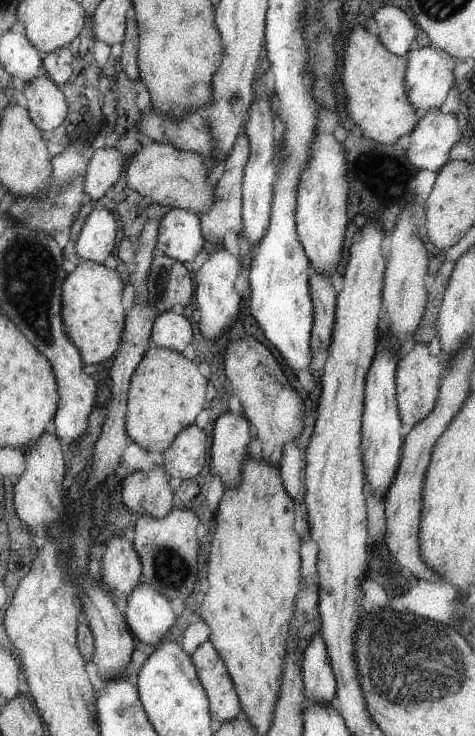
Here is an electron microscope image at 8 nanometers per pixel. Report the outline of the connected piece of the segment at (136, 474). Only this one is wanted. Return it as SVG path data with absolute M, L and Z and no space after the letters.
M152 468L150 472L132 471L132 474L122 480L122 502L130 513L138 516L152 516L156 520L162 520L168 516L168 512L174 506L174 494L172 486L168 486L169 476L163 468Z

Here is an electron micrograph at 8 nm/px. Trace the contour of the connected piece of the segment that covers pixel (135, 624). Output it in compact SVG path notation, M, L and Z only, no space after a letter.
M144 582L126 599L126 620L142 644L158 644L174 626L176 616L170 602Z

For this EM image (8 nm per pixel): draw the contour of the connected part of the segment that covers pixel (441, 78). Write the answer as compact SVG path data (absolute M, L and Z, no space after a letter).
M423 46L414 51L410 51L407 55L407 64L405 72L406 92L409 93L409 101L419 117L425 115L430 110L440 110L440 106L444 104L444 100L449 98L450 91L455 86L454 71L455 61L452 56L448 56L446 52L435 49L432 46Z

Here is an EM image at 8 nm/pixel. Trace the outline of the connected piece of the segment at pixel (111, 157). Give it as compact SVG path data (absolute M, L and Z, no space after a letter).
M116 148L95 150L86 168L86 194L92 200L104 198L104 194L124 174L128 164L129 160Z

